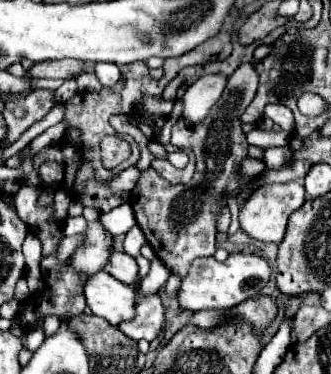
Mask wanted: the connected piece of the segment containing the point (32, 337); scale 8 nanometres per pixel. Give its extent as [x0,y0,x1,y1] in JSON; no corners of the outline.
[24,322,44,350]

